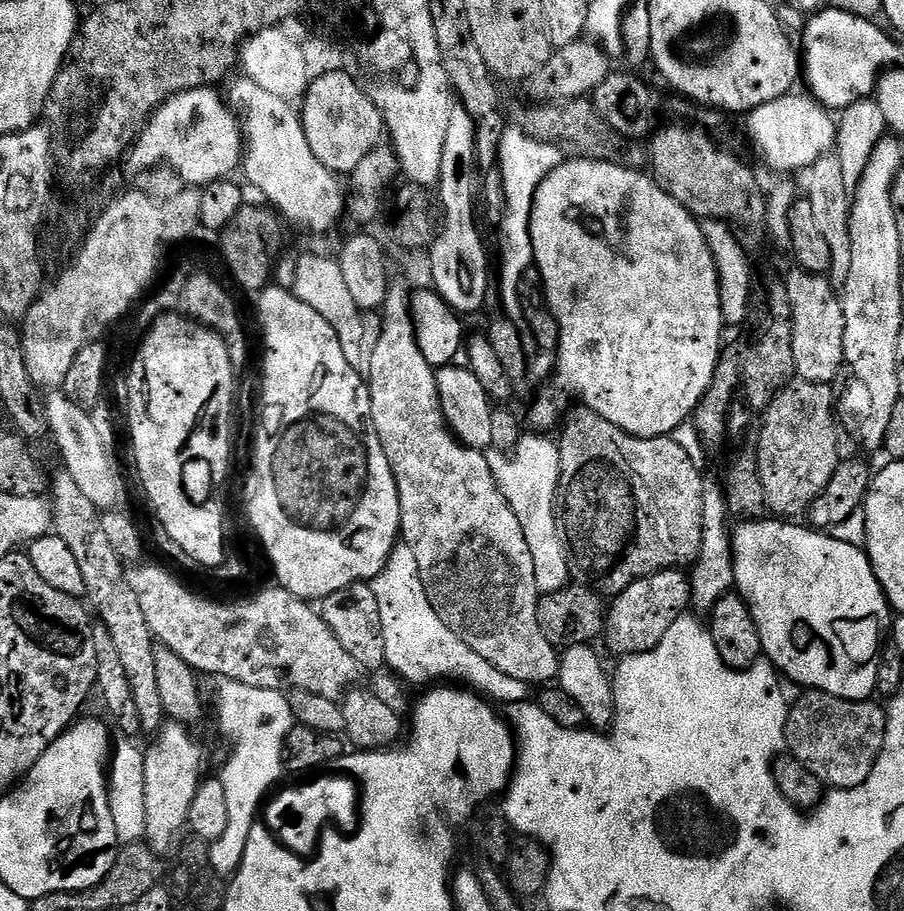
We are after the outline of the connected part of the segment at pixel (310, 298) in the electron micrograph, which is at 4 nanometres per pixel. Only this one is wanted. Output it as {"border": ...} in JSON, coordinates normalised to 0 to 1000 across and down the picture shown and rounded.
{"border":[[[336,281],[329,288],[327,299],[329,303],[324,305],[323,312],[321,311],[322,319],[326,321],[334,332],[338,332],[343,340],[352,340],[352,345],[356,345],[356,349],[365,353],[378,380],[378,389],[383,389],[387,396],[397,396],[397,391],[402,392],[405,386],[403,351],[398,348],[397,336],[394,335],[395,326],[386,324],[386,314],[379,305],[375,289],[371,284],[362,285],[358,281]]]}

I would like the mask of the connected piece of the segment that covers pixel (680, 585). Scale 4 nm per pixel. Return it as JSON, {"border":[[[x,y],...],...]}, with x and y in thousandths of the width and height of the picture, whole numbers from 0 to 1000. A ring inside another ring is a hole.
{"border":[[[733,623],[680,651],[678,659],[681,660],[676,660],[670,690],[674,714],[683,716],[686,722],[723,714],[723,709],[737,700],[737,692],[762,671],[765,653],[768,647],[762,629],[751,623]]]}

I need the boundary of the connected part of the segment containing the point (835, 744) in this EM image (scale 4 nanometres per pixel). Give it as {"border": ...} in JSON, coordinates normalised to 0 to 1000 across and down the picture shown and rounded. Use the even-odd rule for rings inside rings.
{"border":[[[893,759],[882,772],[873,776],[867,802],[868,822],[873,831],[885,838],[885,842],[897,845],[907,857],[919,866],[944,866],[958,858],[966,845],[967,836],[975,827],[976,814],[979,813],[979,778],[967,773],[965,768],[946,769],[923,766],[912,760]]]}

